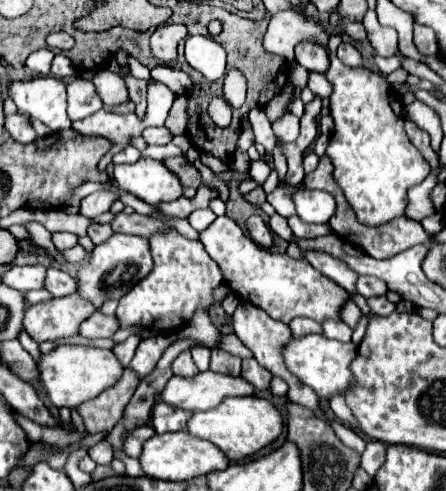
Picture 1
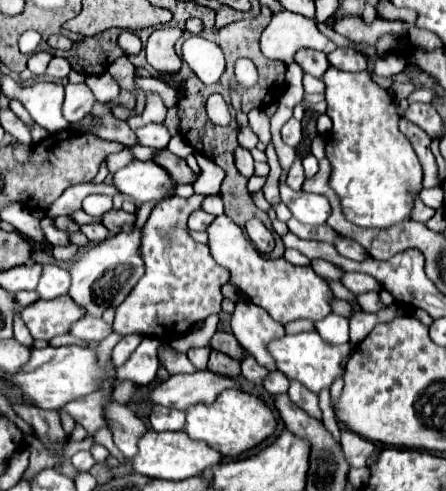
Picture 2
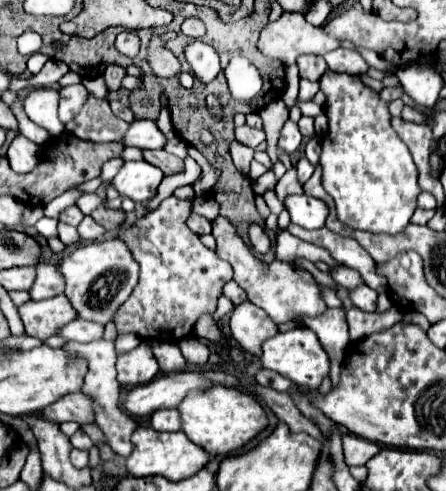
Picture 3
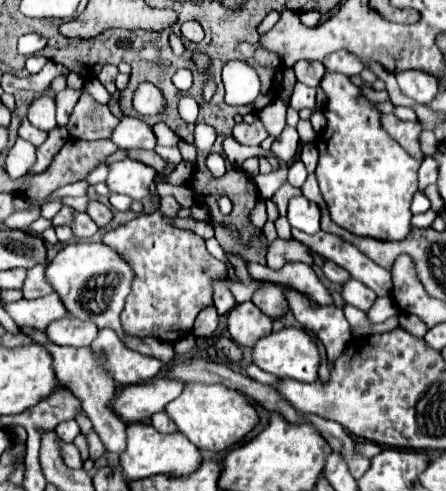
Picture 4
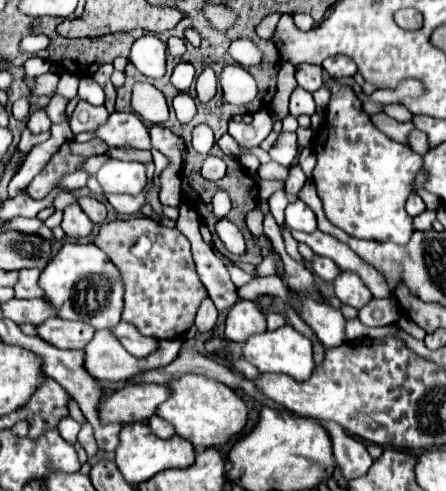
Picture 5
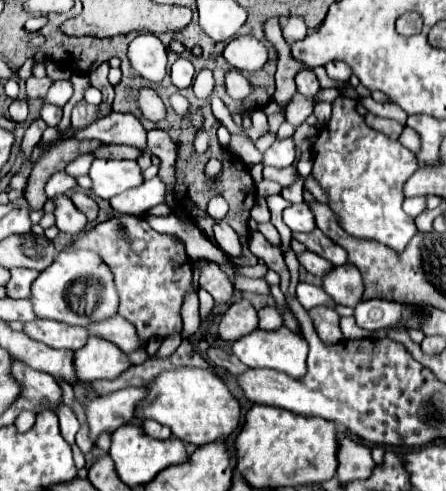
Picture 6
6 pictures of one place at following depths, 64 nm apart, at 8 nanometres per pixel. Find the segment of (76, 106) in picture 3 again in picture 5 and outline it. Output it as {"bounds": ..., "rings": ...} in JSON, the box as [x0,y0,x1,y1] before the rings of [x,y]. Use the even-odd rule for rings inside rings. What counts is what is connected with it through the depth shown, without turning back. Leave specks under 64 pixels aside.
{"bounds":[46,96,68,124],"rings":[[[52,96],[50,104],[46,106],[46,112],[48,112],[48,118],[54,124],[58,124],[58,122],[62,122],[66,118],[66,112],[64,112],[66,110],[66,104],[68,104],[68,100],[64,100],[60,96]]]}

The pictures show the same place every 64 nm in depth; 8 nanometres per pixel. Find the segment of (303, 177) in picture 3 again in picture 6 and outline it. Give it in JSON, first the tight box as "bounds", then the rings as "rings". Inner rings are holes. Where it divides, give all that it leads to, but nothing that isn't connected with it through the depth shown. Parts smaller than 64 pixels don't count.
{"bounds":[282,184,304,204],"rings":[[[292,184],[292,186],[288,186],[288,188],[282,188],[282,196],[284,196],[288,202],[292,202],[292,204],[304,202],[304,198],[302,198],[302,184]]]}

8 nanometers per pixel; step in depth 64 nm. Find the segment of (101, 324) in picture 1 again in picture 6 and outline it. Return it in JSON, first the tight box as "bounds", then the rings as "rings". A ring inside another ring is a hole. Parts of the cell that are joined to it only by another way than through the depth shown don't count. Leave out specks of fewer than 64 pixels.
{"bounds":[24,320,86,350],"rings":[[[34,320],[24,324],[24,334],[50,348],[78,350],[86,344],[86,328],[68,326],[54,320]]]}

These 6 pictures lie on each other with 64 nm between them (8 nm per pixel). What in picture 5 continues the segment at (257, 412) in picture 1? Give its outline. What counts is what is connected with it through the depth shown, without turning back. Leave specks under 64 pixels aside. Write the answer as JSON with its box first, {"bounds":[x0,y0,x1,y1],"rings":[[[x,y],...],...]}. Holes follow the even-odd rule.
{"bounds":[156,374,248,448],"rings":[[[184,374],[184,376],[168,382],[166,388],[170,390],[170,396],[166,402],[162,402],[156,408],[156,416],[170,422],[174,426],[176,434],[182,436],[184,440],[192,442],[196,448],[210,448],[210,446],[226,444],[246,424],[248,410],[246,410],[244,402],[238,398],[238,394],[232,388],[228,388],[208,376]]]}

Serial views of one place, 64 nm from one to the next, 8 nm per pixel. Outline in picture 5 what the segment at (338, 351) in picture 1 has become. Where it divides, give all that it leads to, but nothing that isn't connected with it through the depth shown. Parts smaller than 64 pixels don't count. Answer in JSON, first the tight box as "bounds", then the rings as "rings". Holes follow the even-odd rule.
{"bounds":[242,324,314,380],"rings":[[[288,324],[274,332],[262,332],[262,334],[250,336],[242,346],[242,356],[250,364],[254,364],[260,372],[280,372],[280,374],[292,376],[294,380],[308,380],[314,366],[312,342]]]}

